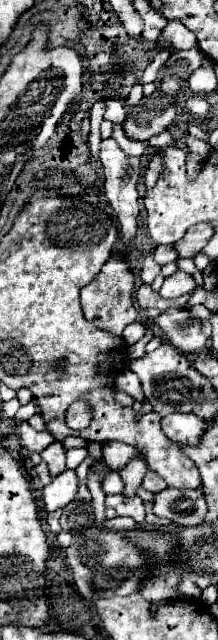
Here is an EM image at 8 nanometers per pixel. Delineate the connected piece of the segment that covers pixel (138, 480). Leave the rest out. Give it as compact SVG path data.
M130 460L128 466L120 472L122 480L124 480L124 490L122 490L122 496L126 498L134 498L136 496L136 490L140 488L142 484L142 476L146 474L148 466L144 460Z

